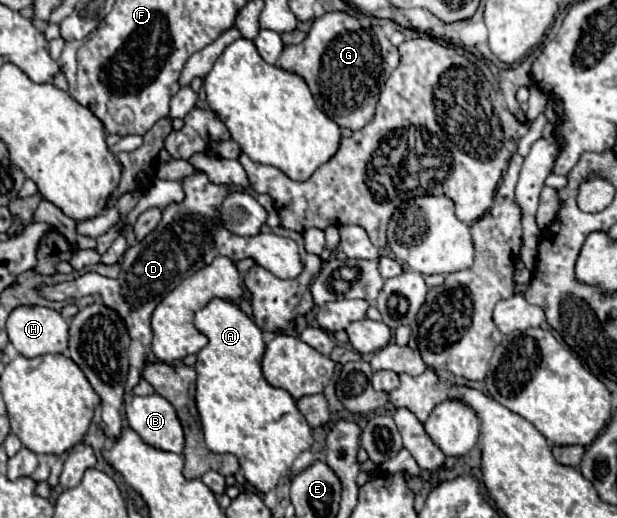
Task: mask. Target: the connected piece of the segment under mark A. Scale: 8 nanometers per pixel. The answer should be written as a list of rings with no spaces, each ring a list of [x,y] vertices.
[[[214,298],[196,312],[196,328],[208,336],[208,344],[196,360],[196,406],[204,440],[212,452],[236,454],[246,480],[258,492],[276,488],[300,452],[312,446],[312,428],[296,410],[296,400],[274,388],[262,376],[262,330],[232,302]]]

